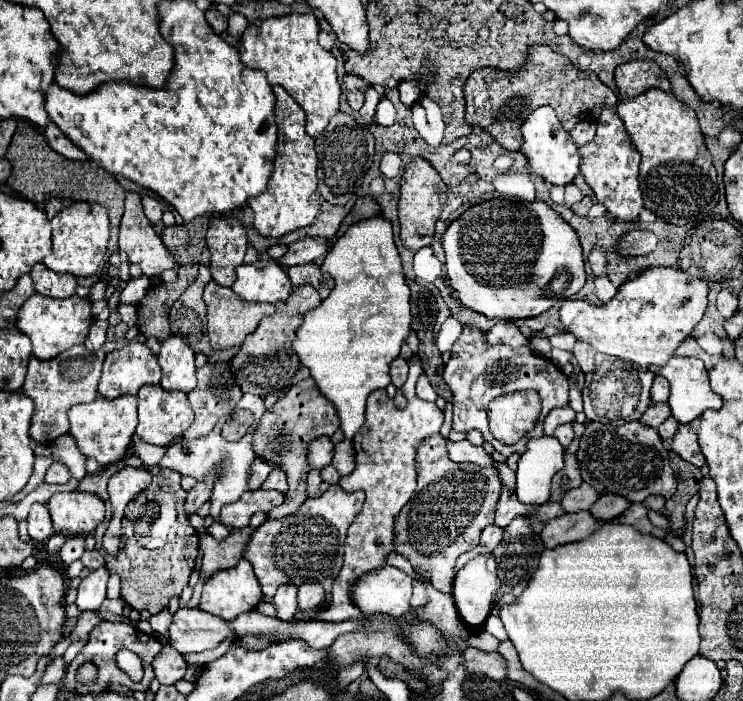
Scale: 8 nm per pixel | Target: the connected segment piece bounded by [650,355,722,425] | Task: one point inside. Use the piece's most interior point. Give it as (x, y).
(690, 395)

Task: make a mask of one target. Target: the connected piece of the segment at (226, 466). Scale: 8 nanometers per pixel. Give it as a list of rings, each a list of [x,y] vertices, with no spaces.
[[[220,419],[208,435],[192,439],[192,441],[190,439],[176,441],[174,445],[170,445],[166,449],[164,457],[160,459],[160,467],[168,467],[168,469],[178,471],[180,475],[190,475],[190,477],[196,477],[196,479],[202,479],[206,475],[206,471],[210,471],[214,467],[224,469],[224,475],[214,481],[214,491],[212,491],[212,497],[210,497],[210,515],[214,517],[214,521],[220,519],[220,509],[224,505],[238,501],[240,495],[244,491],[248,491],[248,485],[246,485],[246,481],[250,477],[248,469],[250,469],[250,463],[256,459],[256,455],[252,451],[252,435],[245,436],[236,443],[228,443],[220,433],[222,425],[224,425],[224,421]]]

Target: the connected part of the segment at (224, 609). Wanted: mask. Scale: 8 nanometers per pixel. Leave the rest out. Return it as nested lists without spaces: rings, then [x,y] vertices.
[[[242,559],[236,567],[222,569],[220,573],[208,577],[198,607],[206,613],[232,621],[240,613],[252,611],[260,599],[262,591],[254,577],[252,565]]]

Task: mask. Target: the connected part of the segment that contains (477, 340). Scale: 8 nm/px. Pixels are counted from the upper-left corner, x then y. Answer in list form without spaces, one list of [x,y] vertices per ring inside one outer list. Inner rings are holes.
[[[464,327],[462,335],[452,347],[452,357],[444,367],[444,381],[450,387],[454,399],[452,399],[452,429],[456,431],[470,431],[478,429],[488,443],[494,445],[498,453],[504,457],[512,453],[524,453],[526,449],[526,439],[530,437],[540,437],[544,435],[542,431],[542,421],[548,415],[550,409],[554,407],[564,407],[568,405],[568,377],[546,357],[534,353],[530,347],[482,347],[482,333],[476,327]],[[522,389],[534,389],[540,395],[542,401],[542,413],[536,423],[536,427],[520,439],[516,445],[506,447],[504,443],[496,441],[488,429],[488,419],[486,419],[486,405],[490,399],[504,395],[504,391],[522,391]]]

